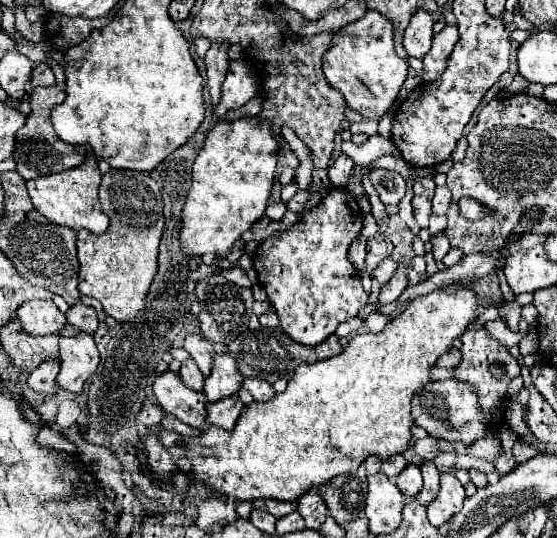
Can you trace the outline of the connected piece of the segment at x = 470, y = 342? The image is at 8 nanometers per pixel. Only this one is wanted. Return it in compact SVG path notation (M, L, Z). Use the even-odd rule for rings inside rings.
M480 328L480 330L468 330L462 334L460 338L460 352L462 352L462 362L458 364L458 368L454 370L454 376L462 382L468 382L476 388L478 392L478 398L480 398L480 404L482 404L482 410L486 416L492 416L492 408L496 406L504 406L506 402L506 388L508 388L508 382L520 374L520 366L516 362L516 358L508 352L508 348L504 344L500 344L498 340L494 340L488 330ZM492 364L500 364L504 366L504 376L502 378L494 378L492 372L490 372L490 366Z

